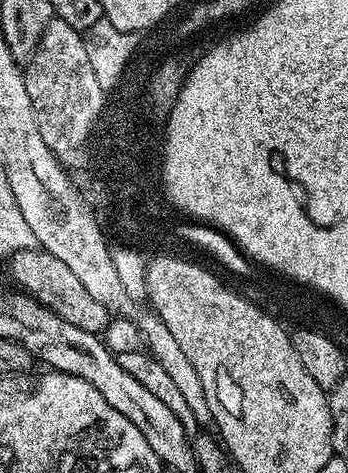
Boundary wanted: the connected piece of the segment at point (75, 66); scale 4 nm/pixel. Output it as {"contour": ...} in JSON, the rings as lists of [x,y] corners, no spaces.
{"contour":[[[55,18],[43,30],[35,54],[27,61],[25,85],[27,95],[31,98],[31,110],[35,110],[35,122],[39,122],[39,134],[43,134],[43,142],[47,142],[54,154],[75,151],[92,134],[93,123],[105,104],[107,92],[102,88],[90,62],[86,60],[85,49],[81,48],[81,42],[77,40],[77,31],[67,26],[67,22]]]}

